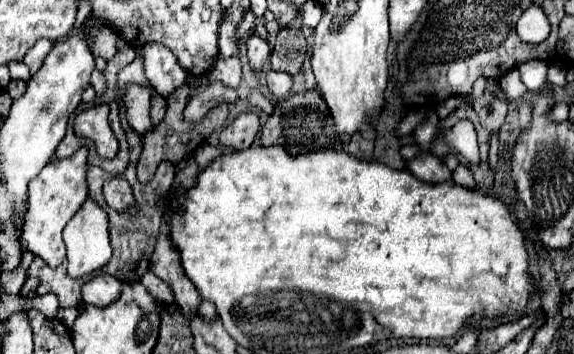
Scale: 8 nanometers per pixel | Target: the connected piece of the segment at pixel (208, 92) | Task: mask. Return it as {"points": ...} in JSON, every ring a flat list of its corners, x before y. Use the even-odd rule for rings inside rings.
{"points":[[207,80,207,84,201,86,193,94,193,98,189,100,189,104,184,110,184,118,188,122,193,122,193,120,199,122,215,104,219,104,219,102,237,104,237,100,239,100,239,94,235,90,231,90,231,88,227,88,227,86,219,84,219,82,211,84]]}

